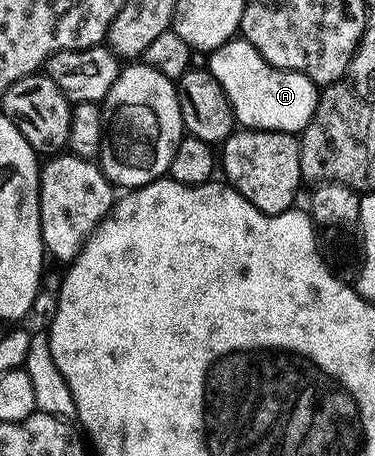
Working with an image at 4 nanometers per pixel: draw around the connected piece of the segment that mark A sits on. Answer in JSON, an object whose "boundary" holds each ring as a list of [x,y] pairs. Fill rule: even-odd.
{"boundary":[[[229,39],[222,47],[209,52],[208,70],[224,89],[234,110],[234,118],[243,128],[260,131],[288,131],[301,133],[310,124],[318,108],[319,88],[299,71],[285,71],[274,67],[248,40]]]}

